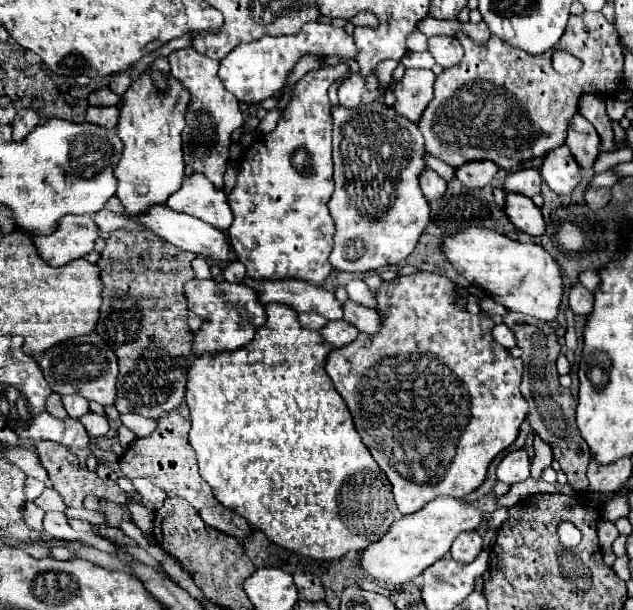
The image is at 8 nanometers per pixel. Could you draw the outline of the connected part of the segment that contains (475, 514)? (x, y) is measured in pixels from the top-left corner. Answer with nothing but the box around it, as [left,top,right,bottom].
[357,495,481,587]

